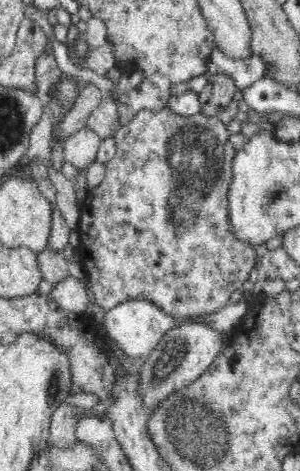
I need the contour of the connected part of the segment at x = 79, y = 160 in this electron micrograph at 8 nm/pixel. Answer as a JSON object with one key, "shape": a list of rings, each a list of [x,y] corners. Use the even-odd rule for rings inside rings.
{"shape":[[[88,125],[75,130],[64,141],[64,157],[78,169],[90,166],[96,161],[101,139]]]}

